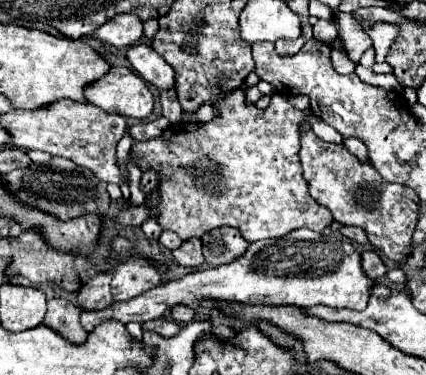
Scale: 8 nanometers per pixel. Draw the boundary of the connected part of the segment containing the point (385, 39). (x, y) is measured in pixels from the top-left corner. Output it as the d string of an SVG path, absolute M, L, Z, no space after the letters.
M363 21L363 31L371 37L373 47L377 51L377 63L385 61L387 51L391 49L393 41L397 39L397 25L383 23L383 21Z

